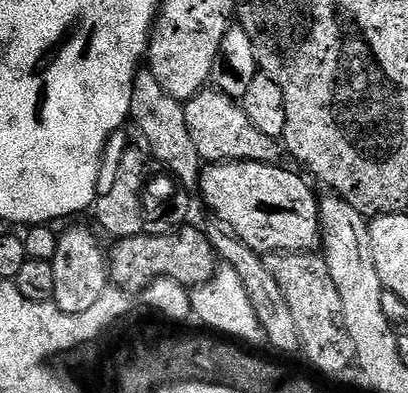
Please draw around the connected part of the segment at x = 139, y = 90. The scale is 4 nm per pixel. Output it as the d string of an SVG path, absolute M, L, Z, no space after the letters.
M147 67L138 69L133 80L129 121L141 132L140 140L147 146L152 160L158 161L178 186L190 191L196 190L201 179L203 162L199 151L195 151L191 131L187 131L184 104L167 95L159 79L155 79L155 75Z

